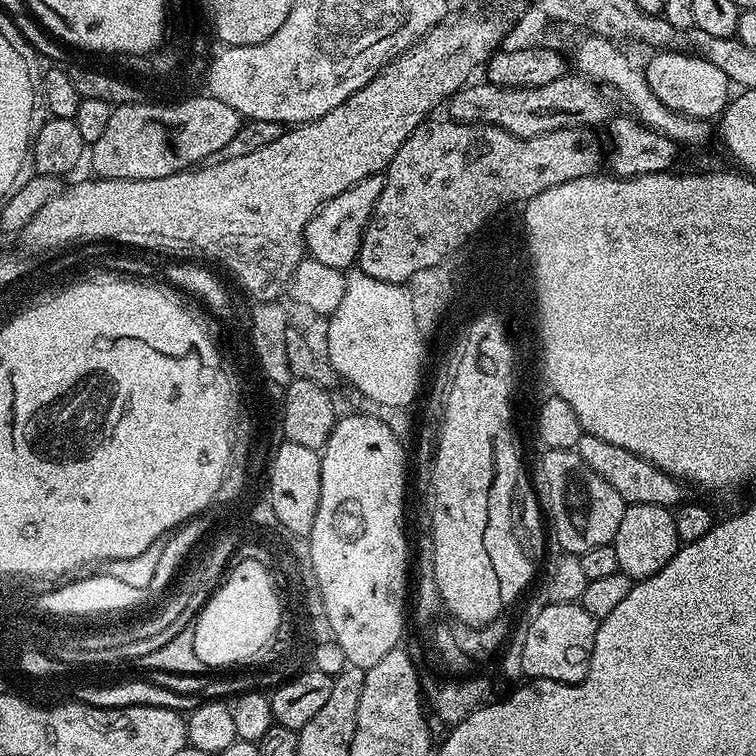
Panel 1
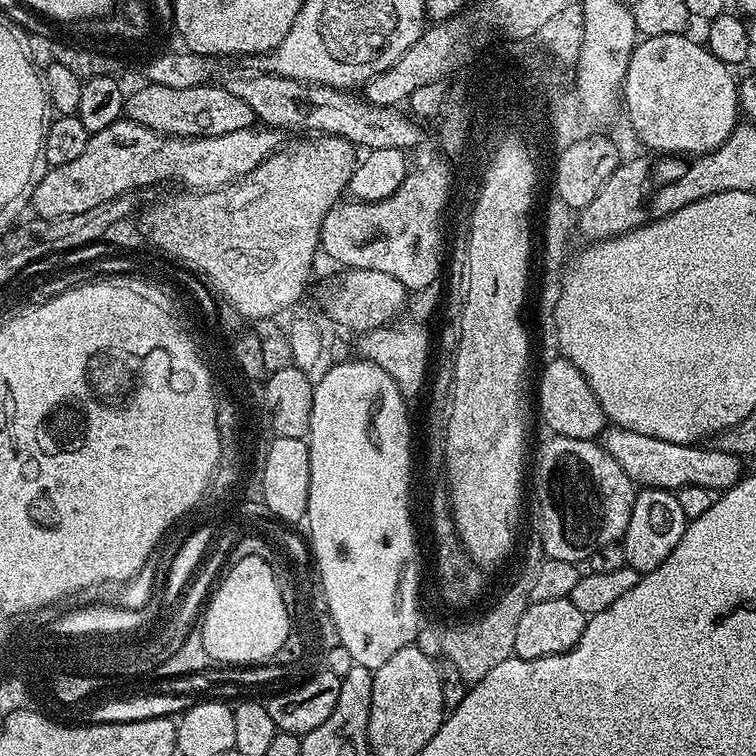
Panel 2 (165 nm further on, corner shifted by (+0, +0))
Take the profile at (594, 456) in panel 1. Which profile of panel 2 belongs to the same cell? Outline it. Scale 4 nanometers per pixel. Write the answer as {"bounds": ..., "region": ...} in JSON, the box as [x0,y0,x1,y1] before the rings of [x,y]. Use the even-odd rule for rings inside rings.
{"bounds":[598,426,742,490],"region":[[[615,426],[605,427],[598,440],[602,447],[608,451],[610,458],[614,458],[614,462],[618,462],[618,466],[622,466],[622,470],[626,470],[626,474],[636,486],[667,488],[669,490],[685,488],[686,486],[706,486],[715,490],[727,490],[734,487],[742,478],[742,471],[740,472],[741,457],[736,456],[733,452],[721,452],[715,446],[700,448],[704,446],[666,442],[662,438],[650,438],[650,434],[638,434],[634,430]]]}

